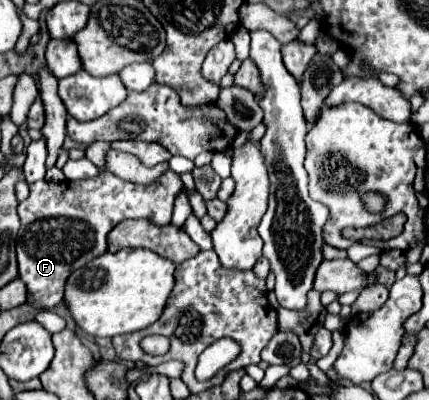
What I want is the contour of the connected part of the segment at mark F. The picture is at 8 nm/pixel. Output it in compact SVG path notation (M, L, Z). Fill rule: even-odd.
M96 141L86 149L86 157L99 168L99 173L94 179L60 181L60 183L50 183L46 179L36 181L30 185L30 195L18 205L18 215L22 221L18 241L16 241L20 279L24 281L24 285L28 289L28 299L38 299L40 309L52 309L58 303L62 303L62 293L64 293L64 283L66 283L66 267L76 269L76 267L82 267L88 261L104 255L108 251L108 233L120 221L148 219L152 225L158 225L158 227L164 227L170 223L174 201L184 191L180 177L168 169L150 185L138 185L138 183L124 181L106 169L105 158L110 149L112 149L110 143L104 141Z

